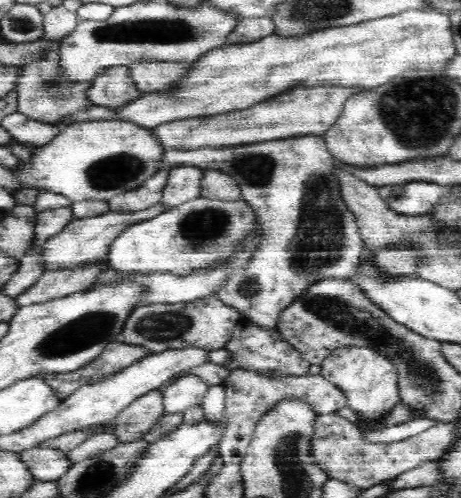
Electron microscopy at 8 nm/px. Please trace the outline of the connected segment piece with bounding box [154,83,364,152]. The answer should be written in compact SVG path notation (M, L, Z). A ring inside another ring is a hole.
M336 83L296 85L280 91L272 98L253 103L244 110L213 117L193 116L164 122L154 128L164 152L166 150L196 150L201 147L234 146L244 143L266 142L306 135L322 136L340 116L345 102L363 92L364 86L340 86Z

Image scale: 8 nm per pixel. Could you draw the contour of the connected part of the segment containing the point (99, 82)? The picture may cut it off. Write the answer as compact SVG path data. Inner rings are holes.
M111 66L94 78L88 97L98 106L120 110L142 96L127 66Z

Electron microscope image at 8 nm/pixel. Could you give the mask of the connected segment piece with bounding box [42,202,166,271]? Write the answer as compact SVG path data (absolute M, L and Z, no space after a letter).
M161 202L154 204L146 210L138 212L116 212L108 211L101 215L88 218L74 219L62 232L52 236L48 242L42 246L42 262L46 271L61 270L61 268L78 268L92 264L94 260L102 258L109 254L109 249L118 235L125 231L128 226L134 223L148 220L157 214L166 211Z

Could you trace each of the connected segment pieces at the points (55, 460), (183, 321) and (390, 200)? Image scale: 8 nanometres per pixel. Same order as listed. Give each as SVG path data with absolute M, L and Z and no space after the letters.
M32 447L19 452L19 457L30 467L36 480L44 482L58 480L72 466L66 451L56 447Z
M214 296L193 302L140 305L128 318L118 340L144 346L154 352L190 348L212 351L226 346L241 320L242 317L236 310L224 305Z
M426 181L377 187L379 195L392 211L405 215L421 215L433 210L444 187Z

